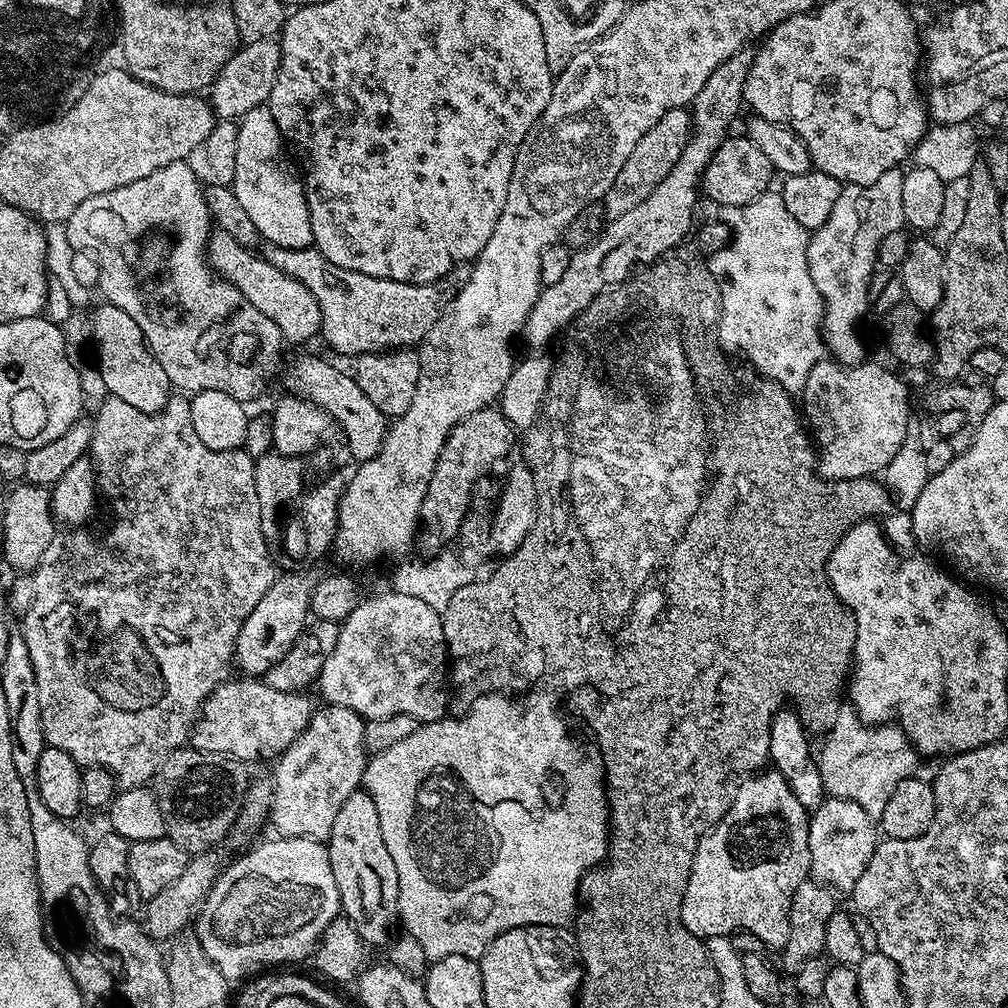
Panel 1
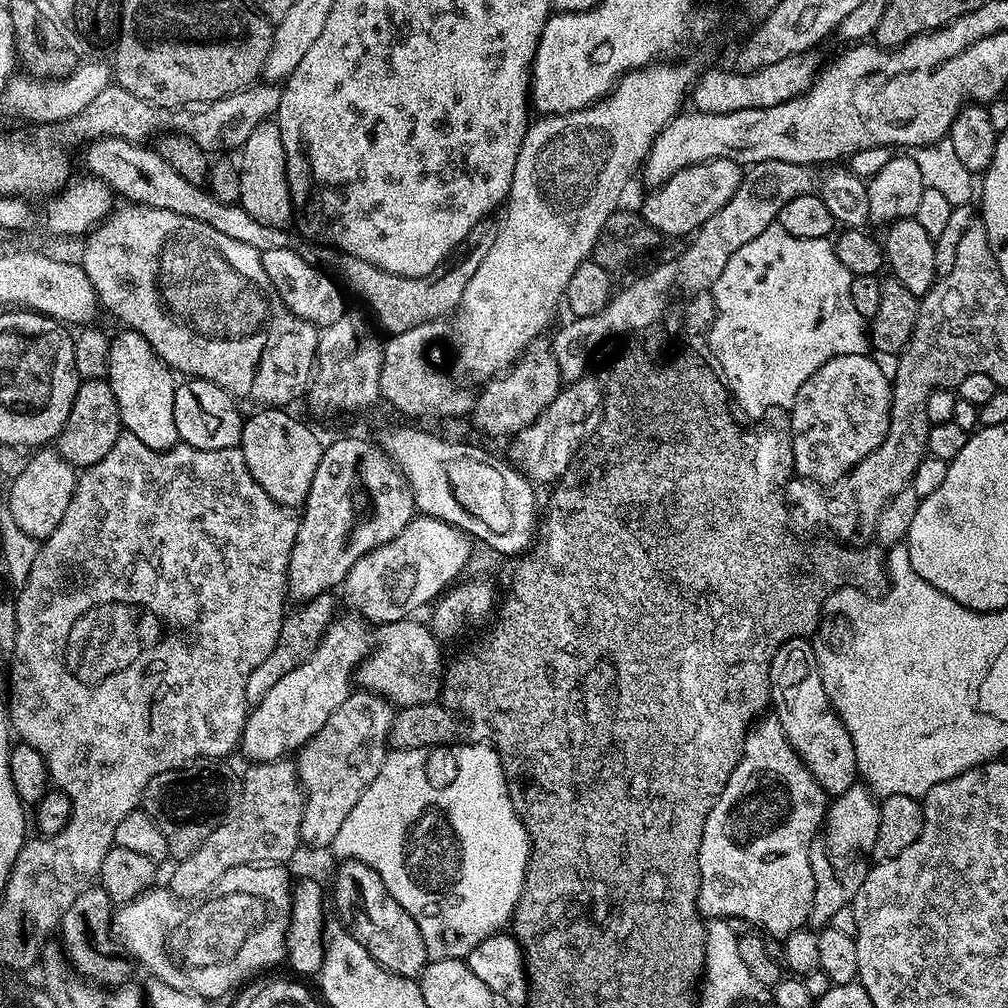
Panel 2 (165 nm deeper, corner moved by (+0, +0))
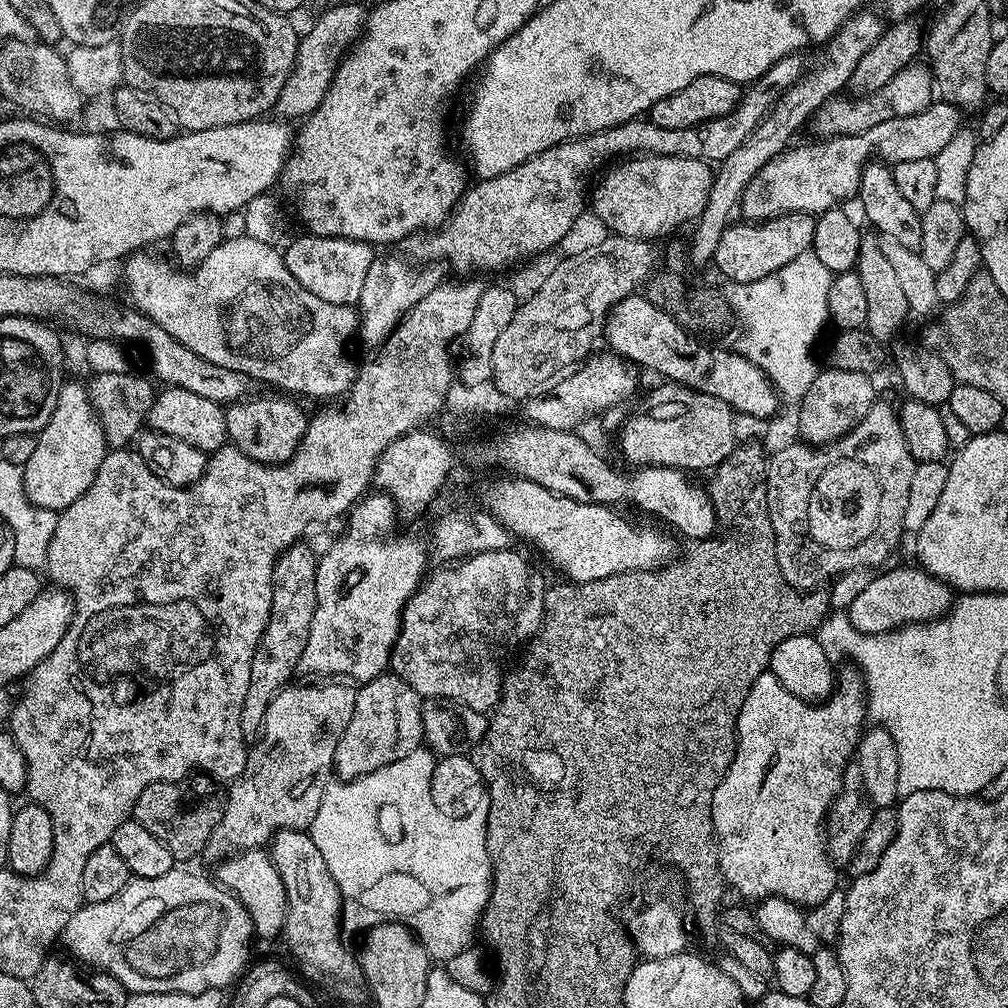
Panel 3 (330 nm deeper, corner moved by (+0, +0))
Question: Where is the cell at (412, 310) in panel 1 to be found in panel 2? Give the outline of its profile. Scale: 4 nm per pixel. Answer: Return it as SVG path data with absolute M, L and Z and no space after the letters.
M104 136L101 140L91 141L84 150L84 164L92 171L89 173L95 179L104 181L117 197L125 196L125 201L154 206L158 210L174 210L174 214L198 218L198 222L206 222L206 226L214 226L214 230L226 234L226 238L234 238L234 242L254 246L254 250L261 253L267 248L293 248L295 252L302 253L311 264L331 273L351 295L353 292L358 299L364 300L363 307L370 313L371 319L381 329L384 327L388 334L410 330L410 326L422 326L431 320L447 317L447 312L449 315L455 310L466 290L466 284L470 282L470 278L474 278L474 270L478 270L482 258L490 254L490 246L494 246L498 231L495 219L479 220L451 259L435 268L428 276L406 278L390 274L370 262L362 262L362 258L339 252L336 248L313 246L303 235L291 236L284 228L266 226L258 222L258 218L250 218L250 214L246 214L239 202L226 204L218 201L201 185L186 182L186 178L182 178L182 174L178 174L174 166L166 162L166 158L156 153L155 147L124 140L121 136Z

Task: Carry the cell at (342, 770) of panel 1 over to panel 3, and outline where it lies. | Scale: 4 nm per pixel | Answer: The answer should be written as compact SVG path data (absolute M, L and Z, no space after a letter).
M385 674L363 681L356 688L350 726L346 726L346 734L342 734L336 747L332 763L335 775L355 780L382 766L390 766L390 762L398 762L398 758L406 758L406 754L414 754L424 744L423 709L421 696L398 675Z

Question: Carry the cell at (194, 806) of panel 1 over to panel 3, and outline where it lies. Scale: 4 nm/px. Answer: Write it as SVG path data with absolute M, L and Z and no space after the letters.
M192 774L183 780L159 780L138 794L131 819L146 826L170 850L173 861L192 860L203 853L224 813L225 797L220 788L211 776L203 774Z

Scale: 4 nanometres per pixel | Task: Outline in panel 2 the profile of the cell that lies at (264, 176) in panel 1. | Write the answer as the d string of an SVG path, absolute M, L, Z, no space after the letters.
M275 119L254 126L250 138L246 138L244 147L239 153L241 192L239 203L250 214L250 218L258 218L266 226L284 228L293 219L292 199L286 178L286 154L282 150L282 134Z

